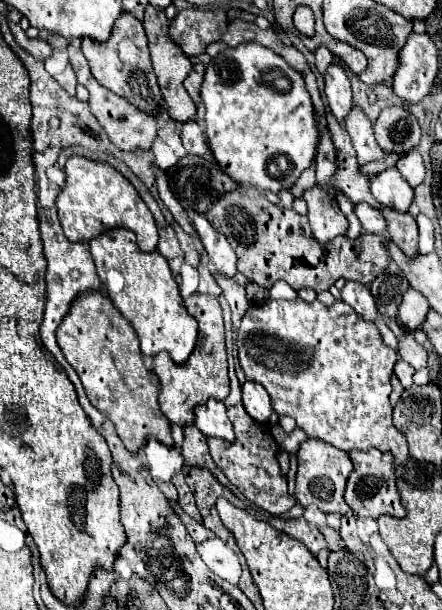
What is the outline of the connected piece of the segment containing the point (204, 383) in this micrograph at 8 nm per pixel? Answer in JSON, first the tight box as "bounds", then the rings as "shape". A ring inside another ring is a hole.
{"bounds":[154,294,230,426],"shape":[[[192,294],[184,300],[186,304],[186,310],[196,318],[198,322],[198,342],[196,342],[196,348],[192,352],[192,356],[184,362],[184,364],[176,364],[174,360],[168,358],[166,352],[160,352],[154,356],[154,372],[158,374],[160,378],[160,384],[162,384],[162,390],[160,390],[160,396],[158,396],[158,402],[160,402],[160,410],[166,414],[166,418],[170,420],[170,424],[180,424],[180,426],[186,426],[186,424],[194,424],[194,406],[198,404],[204,404],[208,402],[210,398],[214,400],[224,400],[230,392],[230,382],[228,382],[228,364],[226,364],[226,344],[224,344],[224,320],[222,320],[222,308],[220,308],[220,302],[212,296],[212,294]]]}

